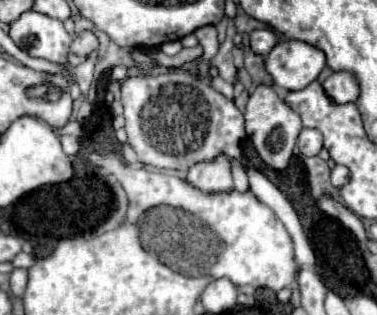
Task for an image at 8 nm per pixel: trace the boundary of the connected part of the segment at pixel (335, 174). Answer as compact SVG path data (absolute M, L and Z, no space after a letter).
M336 165L332 169L332 185L336 189L342 189L342 185L346 185L346 181L350 181L350 171L344 165Z

